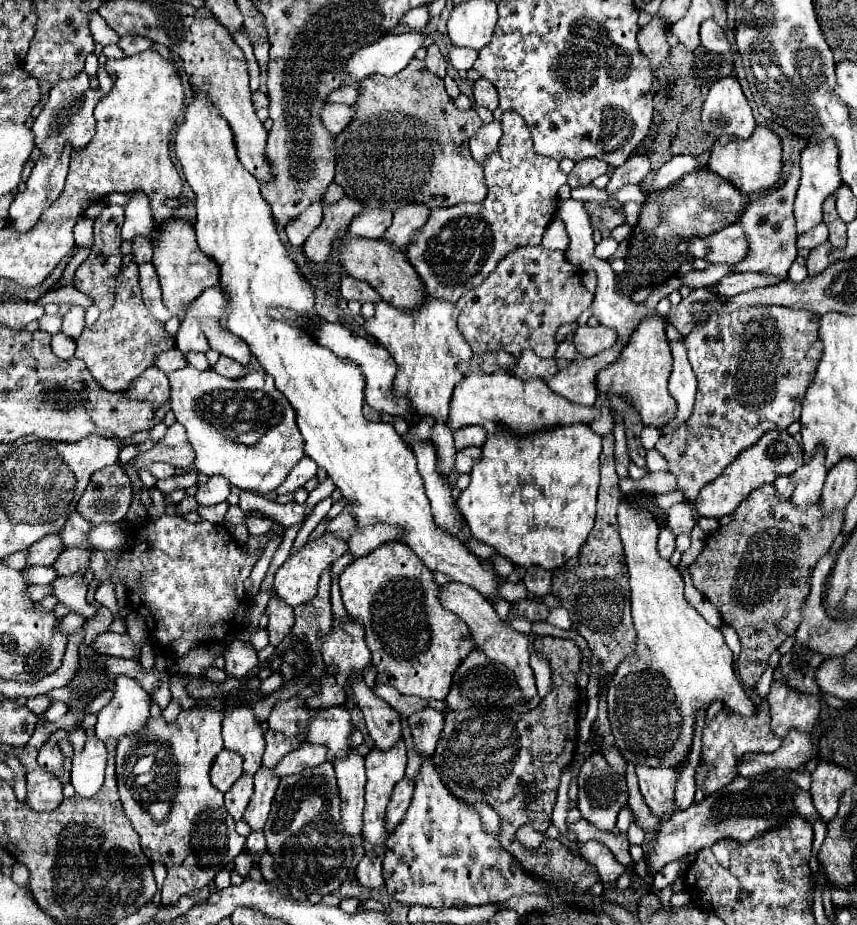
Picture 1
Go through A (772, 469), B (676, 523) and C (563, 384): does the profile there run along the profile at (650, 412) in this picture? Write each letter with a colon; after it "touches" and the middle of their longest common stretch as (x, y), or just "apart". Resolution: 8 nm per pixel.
A: apart
B: apart
C: touches (605, 367)

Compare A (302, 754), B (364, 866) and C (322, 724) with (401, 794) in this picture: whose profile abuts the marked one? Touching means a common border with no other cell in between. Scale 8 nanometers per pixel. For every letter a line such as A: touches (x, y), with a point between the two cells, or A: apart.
A: apart
B: apart
C: apart

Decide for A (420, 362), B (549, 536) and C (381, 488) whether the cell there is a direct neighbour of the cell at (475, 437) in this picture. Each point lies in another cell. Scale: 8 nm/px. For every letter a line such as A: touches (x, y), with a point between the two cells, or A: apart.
A: touches (453, 441)
B: touches (484, 440)
C: apart

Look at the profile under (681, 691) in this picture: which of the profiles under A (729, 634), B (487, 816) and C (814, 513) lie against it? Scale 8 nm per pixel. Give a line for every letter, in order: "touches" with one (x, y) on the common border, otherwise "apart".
A: touches (730, 650)
B: apart
C: touches (741, 681)

